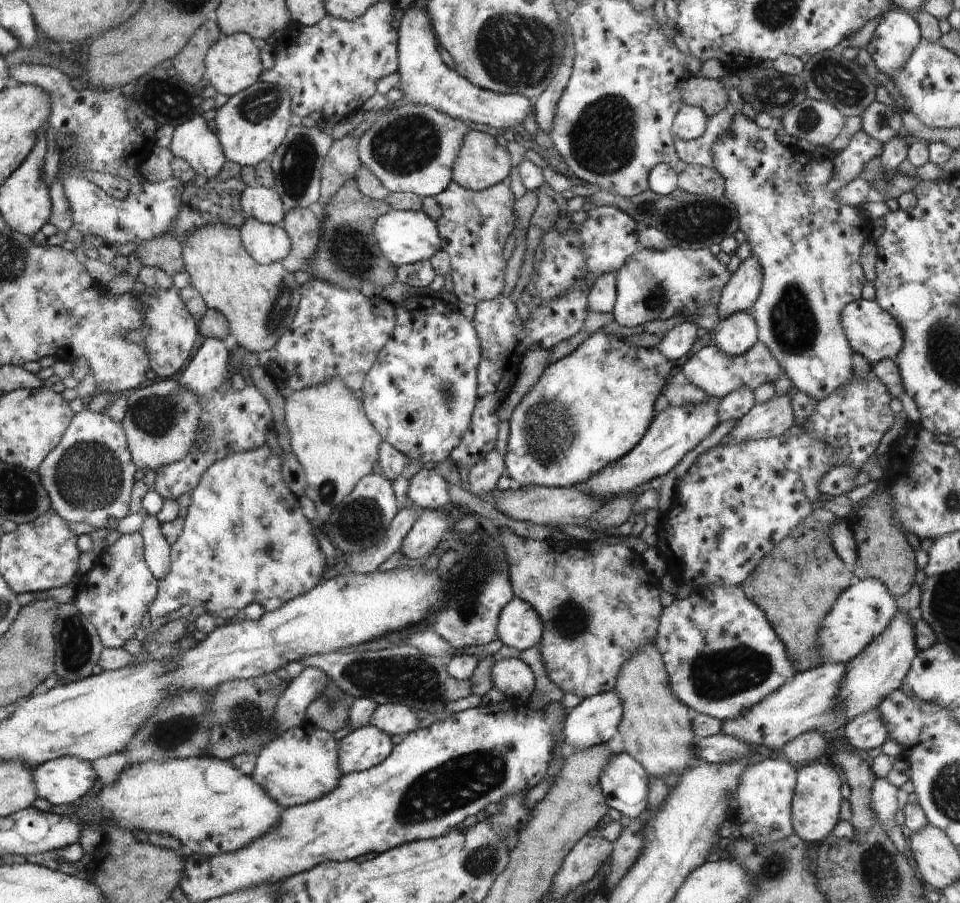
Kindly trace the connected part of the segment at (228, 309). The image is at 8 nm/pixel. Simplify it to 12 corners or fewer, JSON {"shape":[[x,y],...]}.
{"shape":[[222,221],[181,250],[192,286],[250,352],[290,328],[300,286]]}

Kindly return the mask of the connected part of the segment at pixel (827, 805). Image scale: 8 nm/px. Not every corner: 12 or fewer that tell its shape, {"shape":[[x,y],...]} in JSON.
{"shape":[[798,769],[794,832],[820,844],[840,820],[840,776]]}

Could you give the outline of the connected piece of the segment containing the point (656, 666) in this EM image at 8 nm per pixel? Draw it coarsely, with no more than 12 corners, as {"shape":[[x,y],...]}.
{"shape":[[653,640],[616,691],[625,751],[650,777],[698,764],[694,713]]}

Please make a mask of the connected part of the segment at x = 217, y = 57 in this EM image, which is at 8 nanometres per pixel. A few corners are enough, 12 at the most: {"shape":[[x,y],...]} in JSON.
{"shape":[[246,33],[222,35],[205,60],[216,92],[234,96],[263,72]]}

